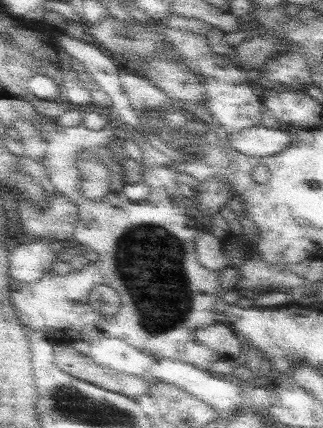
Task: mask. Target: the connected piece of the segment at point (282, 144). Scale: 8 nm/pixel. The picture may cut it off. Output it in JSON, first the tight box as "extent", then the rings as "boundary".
{"extent":[227,124,291,158],"boundary":[[[262,124],[247,128],[239,134],[229,134],[227,137],[229,137],[229,144],[239,152],[256,158],[273,156],[283,151],[283,148],[289,148],[291,143],[289,130],[285,132],[281,128],[268,128]]]}

